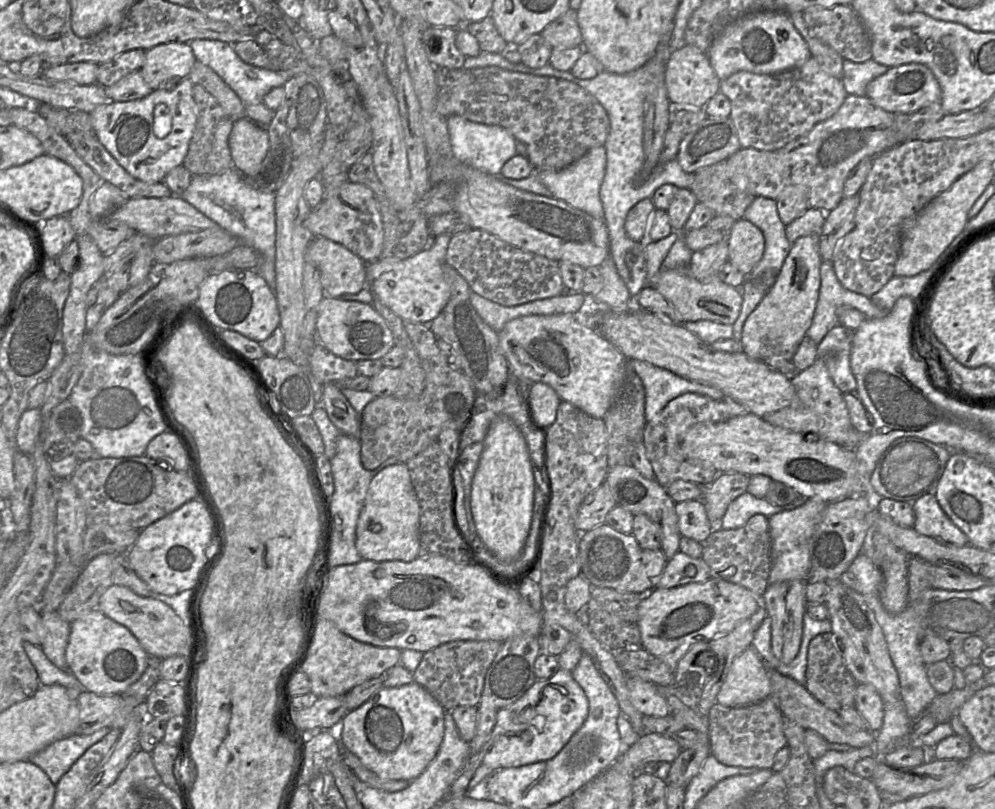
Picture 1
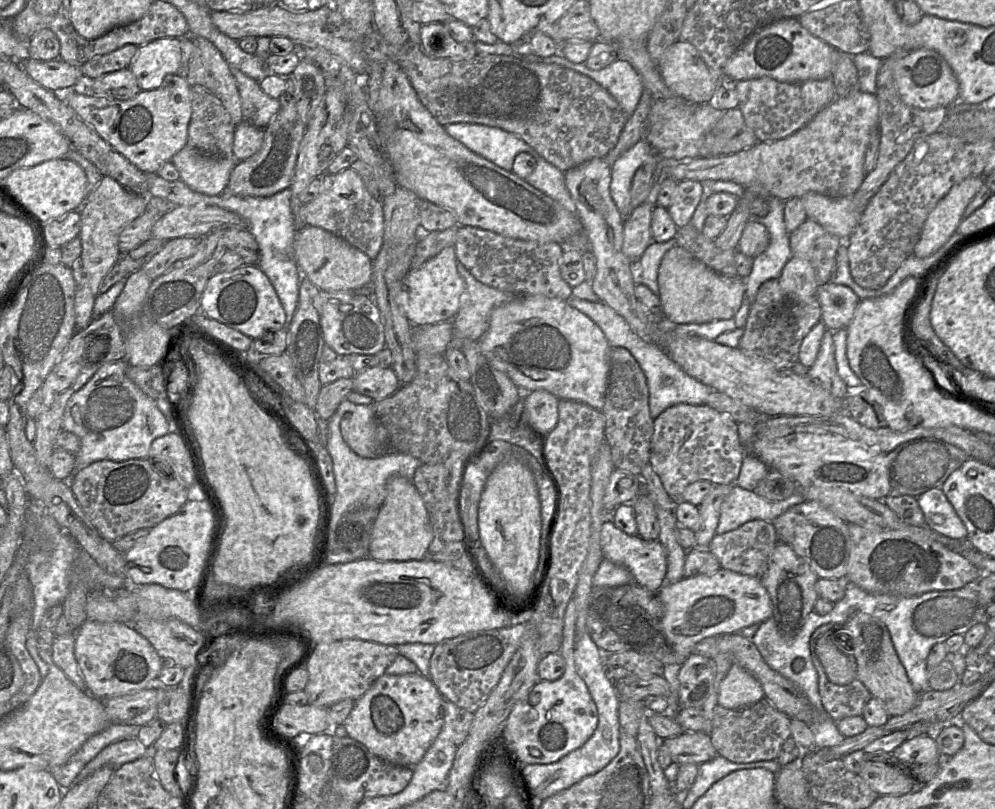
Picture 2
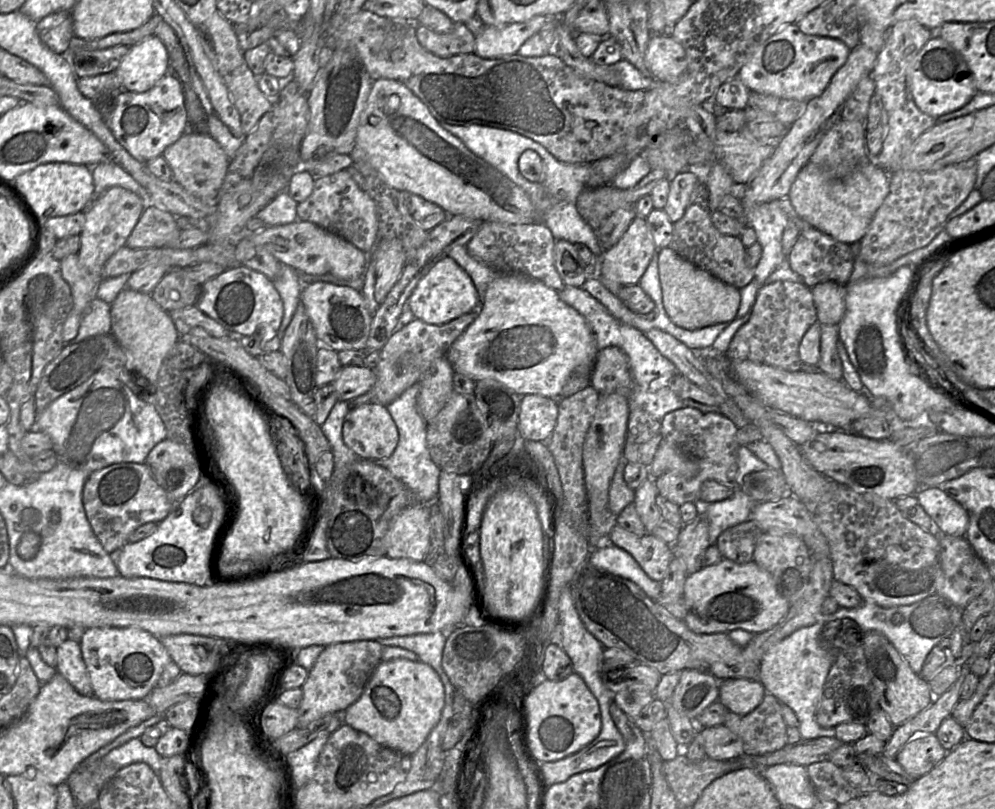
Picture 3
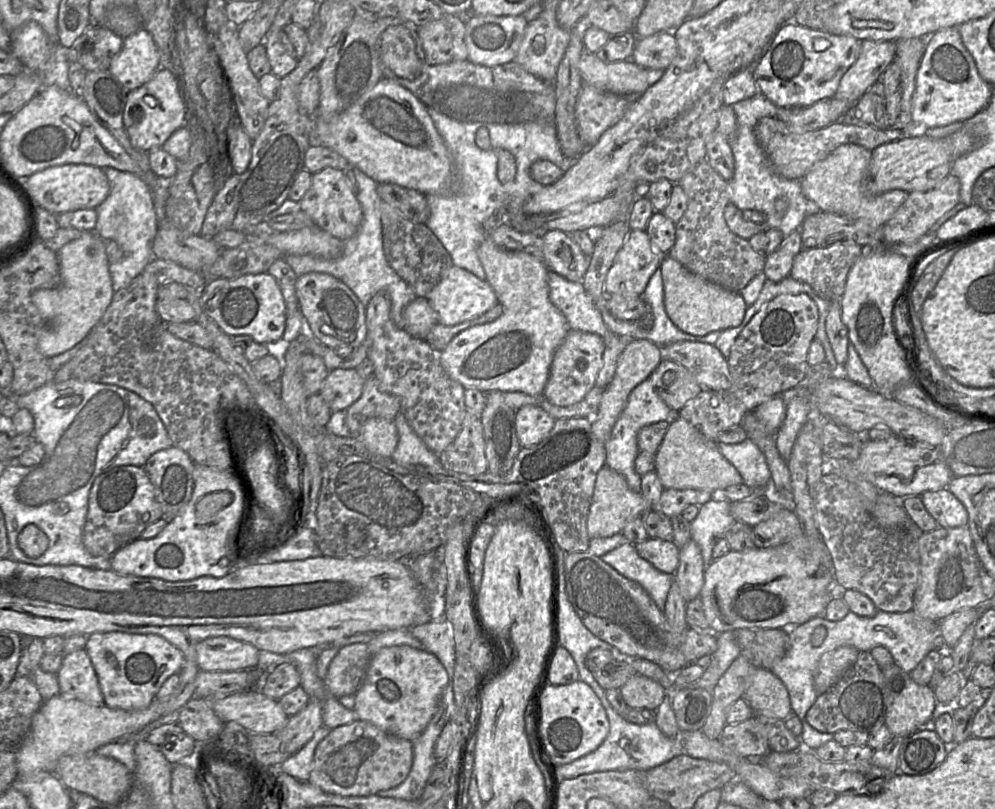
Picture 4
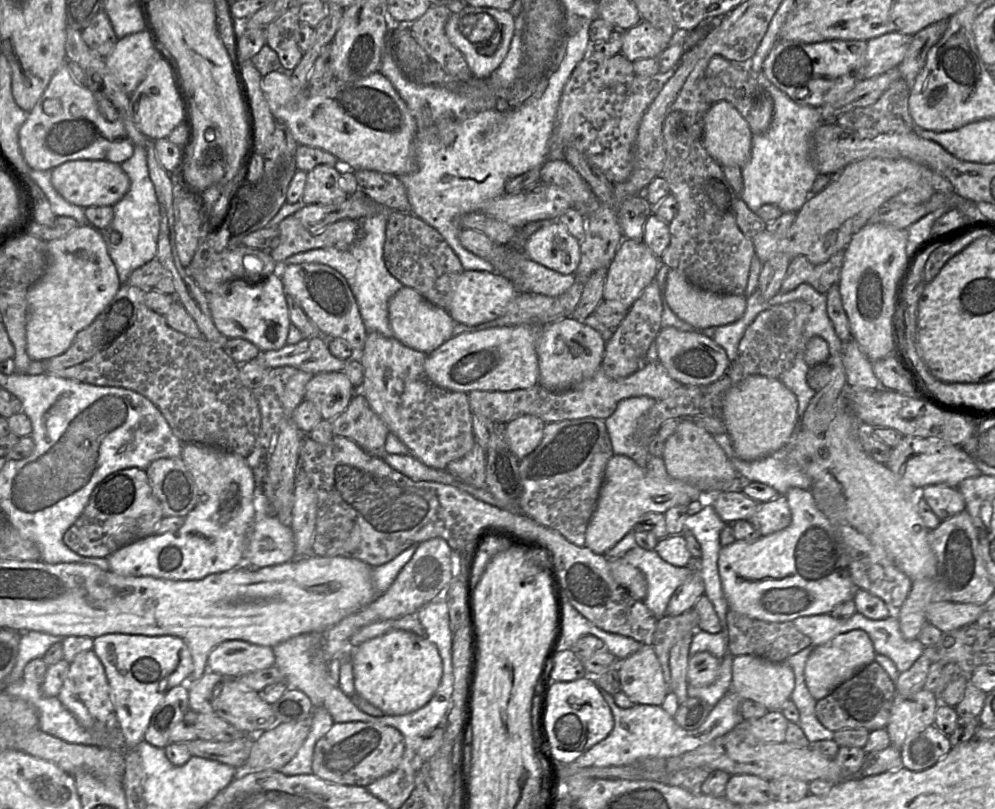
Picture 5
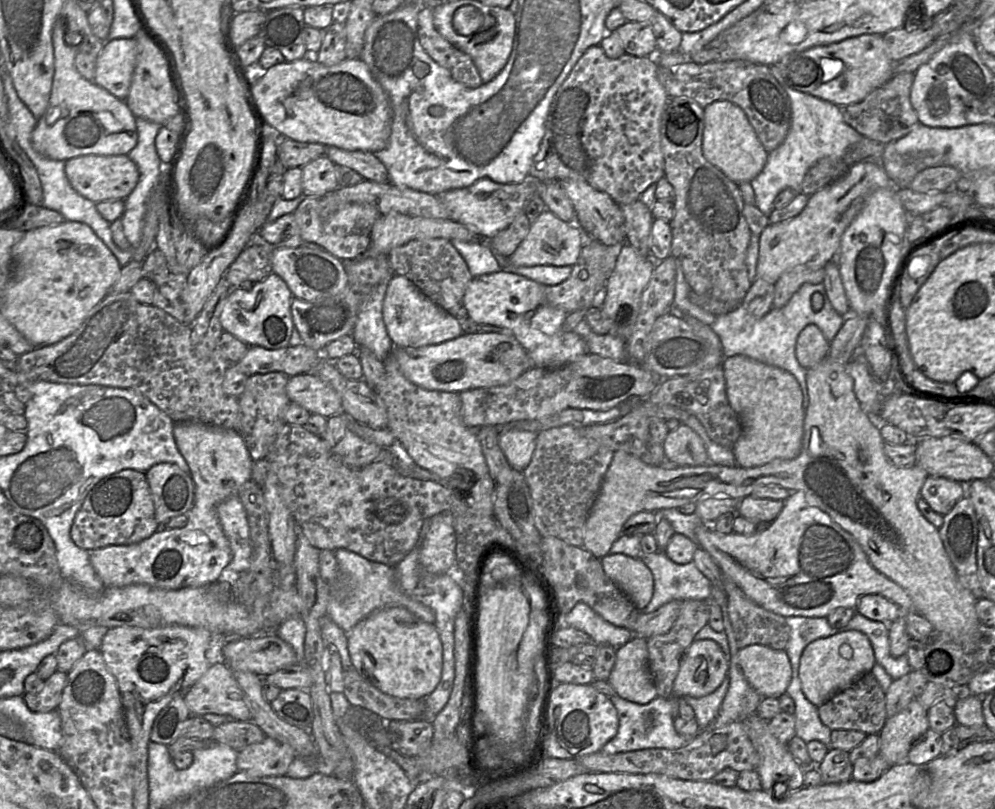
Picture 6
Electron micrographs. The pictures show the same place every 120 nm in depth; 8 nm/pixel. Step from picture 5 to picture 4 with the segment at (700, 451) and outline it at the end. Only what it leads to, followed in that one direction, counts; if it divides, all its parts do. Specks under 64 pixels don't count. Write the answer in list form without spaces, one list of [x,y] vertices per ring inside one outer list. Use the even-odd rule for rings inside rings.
[[[673,414],[669,428],[655,454],[656,471],[664,489],[696,489],[721,493],[732,485],[741,484],[742,476],[723,456],[718,443],[707,439],[685,419]]]

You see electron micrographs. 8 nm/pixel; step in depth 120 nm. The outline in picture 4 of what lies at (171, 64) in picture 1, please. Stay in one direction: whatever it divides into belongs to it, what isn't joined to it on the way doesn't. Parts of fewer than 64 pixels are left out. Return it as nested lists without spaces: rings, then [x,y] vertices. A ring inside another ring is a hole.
[[[144,27],[124,38],[120,53],[112,61],[109,71],[128,90],[140,88],[160,68],[160,52],[151,33]]]

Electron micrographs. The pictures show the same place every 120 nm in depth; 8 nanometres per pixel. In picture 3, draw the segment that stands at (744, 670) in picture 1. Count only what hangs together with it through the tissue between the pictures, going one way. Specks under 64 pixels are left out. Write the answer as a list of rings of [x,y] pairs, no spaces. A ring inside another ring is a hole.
[[[730,678],[720,681],[718,701],[731,712],[746,715],[759,706],[766,693],[760,680]]]

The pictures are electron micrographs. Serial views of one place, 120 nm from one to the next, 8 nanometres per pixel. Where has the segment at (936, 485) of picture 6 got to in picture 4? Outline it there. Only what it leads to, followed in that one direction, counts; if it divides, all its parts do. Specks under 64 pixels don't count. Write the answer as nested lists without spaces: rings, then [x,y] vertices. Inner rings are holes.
[[[947,488],[927,491],[921,496],[924,506],[937,521],[938,527],[956,528],[968,525],[968,511]]]

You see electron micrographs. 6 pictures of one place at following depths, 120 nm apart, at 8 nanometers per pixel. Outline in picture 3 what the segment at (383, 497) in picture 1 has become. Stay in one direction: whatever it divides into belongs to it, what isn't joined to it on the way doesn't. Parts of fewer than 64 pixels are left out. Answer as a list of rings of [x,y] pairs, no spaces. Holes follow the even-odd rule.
[[[413,503],[394,516],[384,537],[386,557],[423,562],[430,546],[427,506]]]

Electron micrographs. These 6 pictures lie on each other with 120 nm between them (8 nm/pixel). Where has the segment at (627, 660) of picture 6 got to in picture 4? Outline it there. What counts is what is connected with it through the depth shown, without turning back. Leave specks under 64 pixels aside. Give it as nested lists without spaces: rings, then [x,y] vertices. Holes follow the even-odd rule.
[[[639,673],[631,676],[620,691],[629,707],[651,710],[657,710],[666,695],[661,684]]]

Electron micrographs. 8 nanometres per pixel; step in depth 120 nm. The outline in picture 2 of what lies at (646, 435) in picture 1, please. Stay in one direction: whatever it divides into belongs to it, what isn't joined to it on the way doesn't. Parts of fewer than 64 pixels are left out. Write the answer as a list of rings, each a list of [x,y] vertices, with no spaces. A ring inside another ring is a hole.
[[[677,404],[654,419],[649,463],[665,491],[676,502],[682,500],[683,491],[689,484],[699,480],[735,485],[747,452],[740,442],[738,423],[729,413],[707,404]]]

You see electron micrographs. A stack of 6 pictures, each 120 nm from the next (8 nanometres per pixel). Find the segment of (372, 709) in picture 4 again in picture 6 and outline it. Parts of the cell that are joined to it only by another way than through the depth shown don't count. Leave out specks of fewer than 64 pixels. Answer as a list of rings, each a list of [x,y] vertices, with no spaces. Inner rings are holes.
[[[403,607],[381,609],[363,619],[347,634],[347,643],[352,666],[375,687],[391,696],[426,698],[441,679],[443,648],[436,627],[418,619]]]

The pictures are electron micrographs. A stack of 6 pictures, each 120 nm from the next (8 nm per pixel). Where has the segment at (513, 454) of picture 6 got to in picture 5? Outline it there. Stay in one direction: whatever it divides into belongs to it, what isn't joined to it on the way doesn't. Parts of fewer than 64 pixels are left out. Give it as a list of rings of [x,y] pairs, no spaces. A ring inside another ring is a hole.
[[[521,415],[506,424],[505,438],[518,460],[530,454],[541,442],[546,423],[533,415]]]

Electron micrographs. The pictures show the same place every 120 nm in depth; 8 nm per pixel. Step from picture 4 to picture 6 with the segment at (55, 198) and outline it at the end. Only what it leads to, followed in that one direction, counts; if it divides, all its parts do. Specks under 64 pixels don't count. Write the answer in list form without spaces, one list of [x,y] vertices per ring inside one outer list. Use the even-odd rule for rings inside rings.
[[[127,155],[75,157],[65,162],[65,174],[73,189],[94,203],[113,199],[124,200],[139,181],[138,168]]]

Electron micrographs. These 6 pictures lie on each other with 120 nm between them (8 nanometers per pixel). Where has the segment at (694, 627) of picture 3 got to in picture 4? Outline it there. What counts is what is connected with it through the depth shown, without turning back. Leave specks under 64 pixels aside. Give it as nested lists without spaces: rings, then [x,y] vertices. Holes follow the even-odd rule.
[[[802,535],[788,543],[781,544],[770,548],[753,547],[746,551],[730,550],[724,556],[713,560],[705,570],[704,584],[700,591],[699,598],[702,600],[705,617],[709,624],[709,631],[719,634],[726,631],[734,631],[740,628],[787,628],[798,624],[803,624],[810,619],[824,613],[826,606],[836,595],[841,595],[842,590],[834,577],[834,564],[831,553],[823,540],[811,540],[806,535]]]

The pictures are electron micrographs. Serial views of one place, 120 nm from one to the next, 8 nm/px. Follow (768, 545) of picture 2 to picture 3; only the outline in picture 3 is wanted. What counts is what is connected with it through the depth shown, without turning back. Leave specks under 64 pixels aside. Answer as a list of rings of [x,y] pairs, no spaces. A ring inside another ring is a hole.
[[[749,519],[721,533],[715,545],[724,558],[746,564],[754,561],[756,544],[763,534],[760,525]]]

